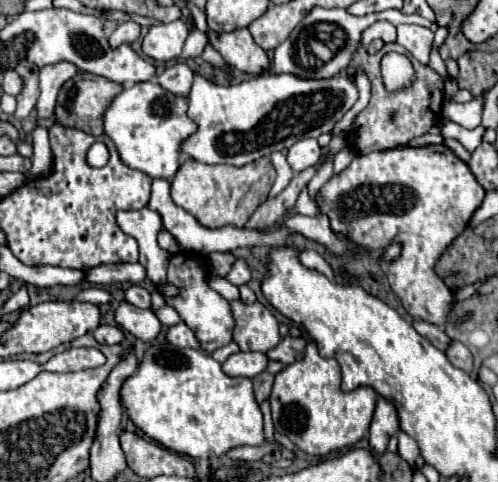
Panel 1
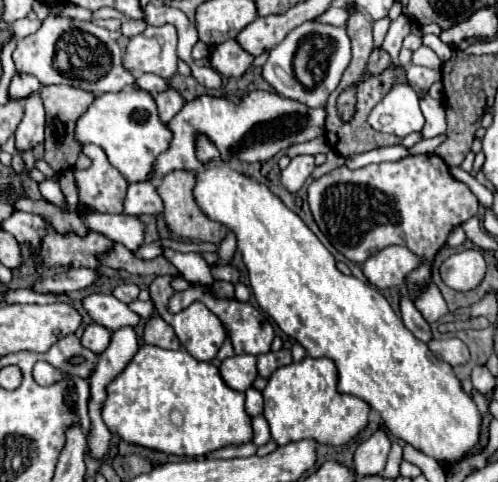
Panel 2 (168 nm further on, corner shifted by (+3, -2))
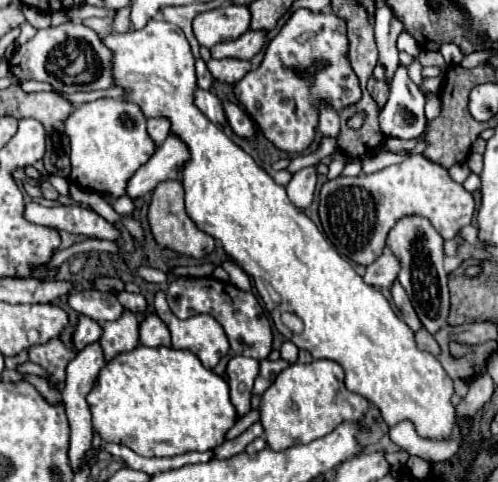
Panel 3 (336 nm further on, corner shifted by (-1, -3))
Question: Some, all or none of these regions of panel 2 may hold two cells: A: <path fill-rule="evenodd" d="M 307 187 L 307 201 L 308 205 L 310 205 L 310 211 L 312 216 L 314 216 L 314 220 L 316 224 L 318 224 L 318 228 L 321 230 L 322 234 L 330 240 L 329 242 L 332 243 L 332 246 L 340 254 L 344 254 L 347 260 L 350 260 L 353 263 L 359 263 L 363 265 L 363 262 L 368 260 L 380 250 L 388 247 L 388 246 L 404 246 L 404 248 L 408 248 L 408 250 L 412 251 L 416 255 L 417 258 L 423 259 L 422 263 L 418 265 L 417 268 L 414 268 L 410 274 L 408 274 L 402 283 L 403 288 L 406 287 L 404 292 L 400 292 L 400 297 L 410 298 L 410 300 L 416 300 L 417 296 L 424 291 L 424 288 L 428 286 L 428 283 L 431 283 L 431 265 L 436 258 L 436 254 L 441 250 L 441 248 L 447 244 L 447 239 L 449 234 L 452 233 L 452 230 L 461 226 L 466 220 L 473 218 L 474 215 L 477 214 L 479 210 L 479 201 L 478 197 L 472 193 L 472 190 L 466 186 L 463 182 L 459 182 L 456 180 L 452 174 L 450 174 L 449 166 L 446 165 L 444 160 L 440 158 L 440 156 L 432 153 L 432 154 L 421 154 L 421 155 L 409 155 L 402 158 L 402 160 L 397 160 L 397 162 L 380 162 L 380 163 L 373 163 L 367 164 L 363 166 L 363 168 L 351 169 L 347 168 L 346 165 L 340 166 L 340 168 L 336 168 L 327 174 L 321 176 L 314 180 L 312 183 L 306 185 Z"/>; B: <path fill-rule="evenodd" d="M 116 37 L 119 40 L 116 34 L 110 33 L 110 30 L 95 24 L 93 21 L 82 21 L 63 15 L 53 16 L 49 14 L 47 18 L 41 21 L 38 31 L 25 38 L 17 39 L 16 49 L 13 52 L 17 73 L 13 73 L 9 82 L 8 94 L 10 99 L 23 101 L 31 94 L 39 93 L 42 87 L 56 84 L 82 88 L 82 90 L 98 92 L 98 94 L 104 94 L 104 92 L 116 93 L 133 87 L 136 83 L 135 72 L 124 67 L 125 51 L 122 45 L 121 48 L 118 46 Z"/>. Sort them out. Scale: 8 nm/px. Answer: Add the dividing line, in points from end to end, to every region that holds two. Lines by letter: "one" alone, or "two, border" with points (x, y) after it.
A: one
B: two, border (17, 73), (29, 73), (43, 86)

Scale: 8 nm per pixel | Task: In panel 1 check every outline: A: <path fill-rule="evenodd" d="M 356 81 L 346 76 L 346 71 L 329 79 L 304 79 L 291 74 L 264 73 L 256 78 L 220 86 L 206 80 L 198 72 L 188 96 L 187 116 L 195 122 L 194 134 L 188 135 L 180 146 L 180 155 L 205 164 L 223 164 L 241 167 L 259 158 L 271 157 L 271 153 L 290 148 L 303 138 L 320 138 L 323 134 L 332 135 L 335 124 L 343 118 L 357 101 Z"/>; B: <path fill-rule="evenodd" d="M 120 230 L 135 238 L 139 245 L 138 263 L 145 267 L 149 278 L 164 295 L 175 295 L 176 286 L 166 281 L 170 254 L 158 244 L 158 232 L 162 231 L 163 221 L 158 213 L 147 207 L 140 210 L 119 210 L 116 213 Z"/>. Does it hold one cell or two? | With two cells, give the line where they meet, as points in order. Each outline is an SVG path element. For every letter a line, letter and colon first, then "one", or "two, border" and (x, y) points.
A: one
B: one

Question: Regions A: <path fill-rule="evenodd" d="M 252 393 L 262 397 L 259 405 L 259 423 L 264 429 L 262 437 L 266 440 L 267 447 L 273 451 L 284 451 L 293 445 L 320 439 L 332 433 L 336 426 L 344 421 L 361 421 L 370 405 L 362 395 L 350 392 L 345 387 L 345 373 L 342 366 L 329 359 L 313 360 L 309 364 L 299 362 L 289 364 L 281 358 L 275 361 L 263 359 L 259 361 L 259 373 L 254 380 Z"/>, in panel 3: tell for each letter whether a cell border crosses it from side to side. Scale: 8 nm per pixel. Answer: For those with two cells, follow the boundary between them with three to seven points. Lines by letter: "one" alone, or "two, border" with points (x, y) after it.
A: two, border (289, 364), (263, 391), (261, 396)

